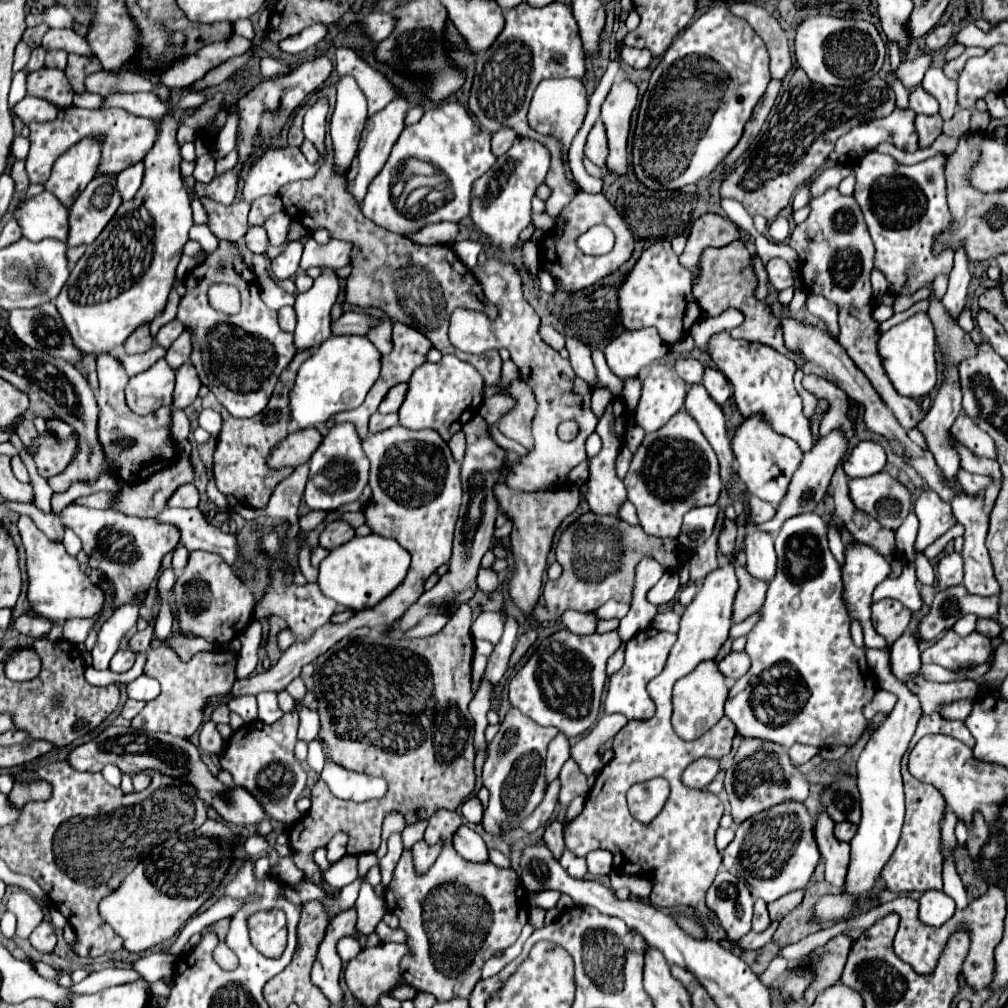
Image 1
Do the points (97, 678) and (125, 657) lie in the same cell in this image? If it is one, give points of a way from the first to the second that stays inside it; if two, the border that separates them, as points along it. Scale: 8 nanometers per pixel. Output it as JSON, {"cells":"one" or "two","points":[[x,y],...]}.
{"cells":"two","points":[[109,668],[114,673],[118,674],[129,671],[136,661],[136,654]]}

